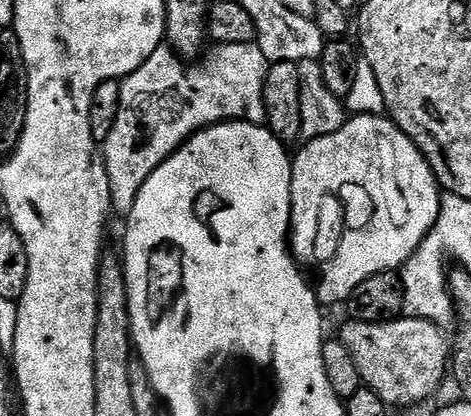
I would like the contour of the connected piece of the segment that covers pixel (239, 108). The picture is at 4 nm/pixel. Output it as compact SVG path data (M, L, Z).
M258 43L215 44L212 49L198 62L184 62L174 48L161 46L136 72L123 77L117 122L101 144L109 174L111 210L116 217L129 215L145 178L202 128L228 120L248 120L251 124L266 121L263 91L269 61Z

